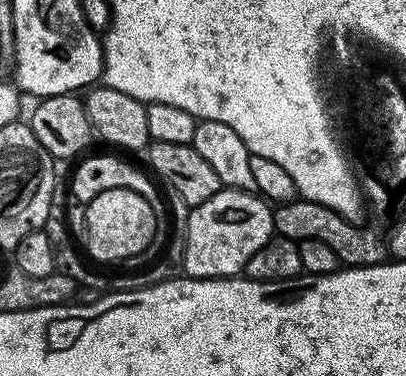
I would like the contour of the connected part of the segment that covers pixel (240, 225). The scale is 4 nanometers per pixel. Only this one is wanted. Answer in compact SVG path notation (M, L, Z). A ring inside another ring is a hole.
M221 188L201 206L191 207L188 230L183 231L182 270L190 278L231 278L244 269L246 260L273 237L273 207L255 192Z

